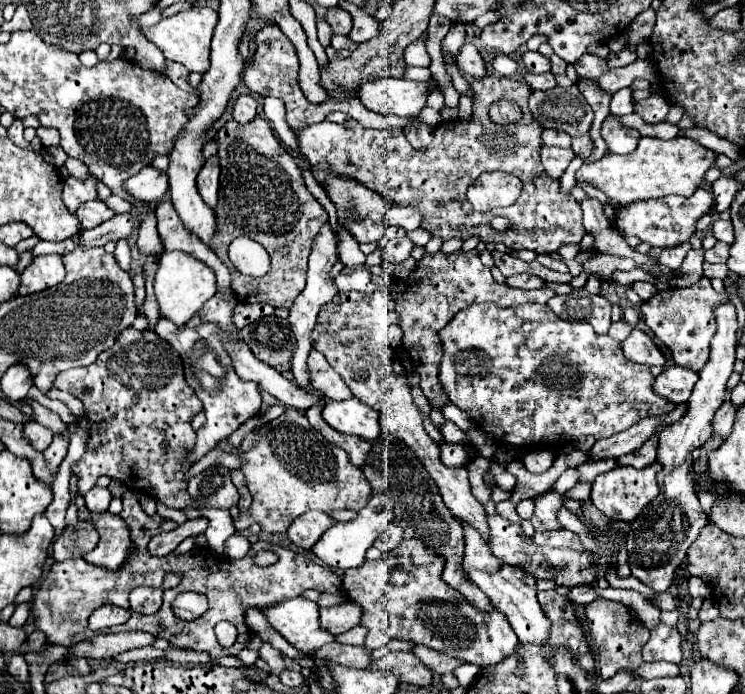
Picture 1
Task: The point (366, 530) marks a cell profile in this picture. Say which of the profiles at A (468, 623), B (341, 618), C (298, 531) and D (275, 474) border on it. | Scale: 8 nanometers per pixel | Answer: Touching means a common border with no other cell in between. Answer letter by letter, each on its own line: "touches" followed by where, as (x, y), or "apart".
A: touches (357, 566)
B: apart
C: touches (320, 535)
D: touches (366, 503)

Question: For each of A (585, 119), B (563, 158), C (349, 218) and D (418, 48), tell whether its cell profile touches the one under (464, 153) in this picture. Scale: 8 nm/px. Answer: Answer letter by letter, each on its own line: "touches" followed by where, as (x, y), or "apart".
A: touches (531, 112)
B: touches (543, 167)
C: touches (354, 182)
D: apart

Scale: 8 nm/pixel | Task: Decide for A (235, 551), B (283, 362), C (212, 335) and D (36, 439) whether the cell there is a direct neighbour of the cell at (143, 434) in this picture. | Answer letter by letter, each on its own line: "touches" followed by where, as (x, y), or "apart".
A: touches (225, 541)
B: apart
C: touches (183, 367)
D: apart

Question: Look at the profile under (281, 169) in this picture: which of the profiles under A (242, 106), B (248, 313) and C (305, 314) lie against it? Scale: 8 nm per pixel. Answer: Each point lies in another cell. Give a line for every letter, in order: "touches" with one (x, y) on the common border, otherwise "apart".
A: touches (244, 123)
B: touches (257, 302)
C: touches (307, 264)

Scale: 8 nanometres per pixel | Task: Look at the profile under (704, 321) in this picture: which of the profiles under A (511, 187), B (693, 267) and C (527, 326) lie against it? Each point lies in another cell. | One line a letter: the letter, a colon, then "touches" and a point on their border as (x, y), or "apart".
A: apart
B: touches (689, 286)
C: apart

